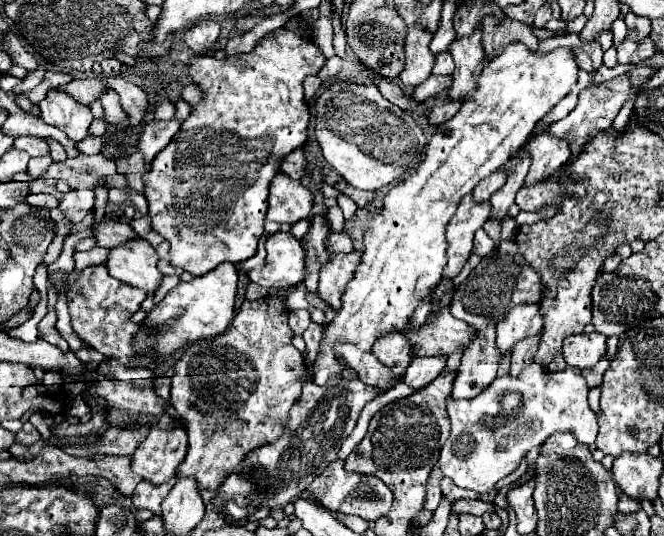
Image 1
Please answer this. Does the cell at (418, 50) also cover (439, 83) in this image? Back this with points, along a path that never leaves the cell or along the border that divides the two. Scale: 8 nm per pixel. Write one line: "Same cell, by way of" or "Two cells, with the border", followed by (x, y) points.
Two cells, with the border (414, 89), (417, 86), (419, 86), (419, 84), (425, 82), (425, 80), (427, 80), (427, 78), (429, 78), (429, 76), (431, 76), (432, 73)

